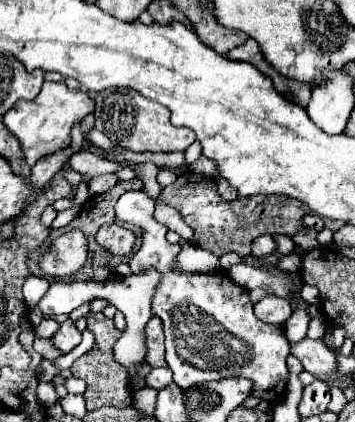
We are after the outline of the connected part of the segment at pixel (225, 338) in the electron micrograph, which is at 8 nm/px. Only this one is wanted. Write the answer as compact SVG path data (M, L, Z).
M130 190L130 192L124 192L124 194L122 194L118 199L115 205L115 215L120 221L142 226L142 246L140 246L140 250L138 250L138 252L130 258L130 262L128 262L128 264L130 264L132 274L140 274L140 272L150 270L150 268L154 268L154 270L160 274L160 282L158 282L156 292L154 292L154 296L152 296L152 314L156 314L156 316L162 320L162 324L164 324L164 336L166 336L166 364L168 364L168 368L174 372L174 382L176 382L180 388L184 388L184 390L186 390L186 388L200 386L200 384L204 384L204 382L212 382L212 380L220 380L220 378L244 376L244 378L250 378L250 380L254 380L254 382L256 382L256 394L252 394L252 396L258 396L258 398L266 400L270 406L274 406L274 404L282 402L282 396L284 396L284 390L286 390L286 384L288 384L288 366L286 366L286 356L290 354L290 344L286 342L284 330L282 330L280 326L266 324L266 322L258 320L258 318L254 316L254 304L252 304L252 302L250 302L250 298L248 298L248 290L242 290L242 286L238 286L238 284L236 284L236 282L234 282L229 276L228 278L223 278L223 275L217 273L212 275L188 274L188 272L178 272L178 270L174 270L174 268L172 268L172 264L174 264L174 260L176 260L176 256L178 256L180 246L178 246L178 244L168 244L168 242L166 242L166 232L168 232L168 228L166 228L164 224L158 224L158 222L152 218L152 214L154 214L154 206L156 206L154 198L150 198L144 190Z

